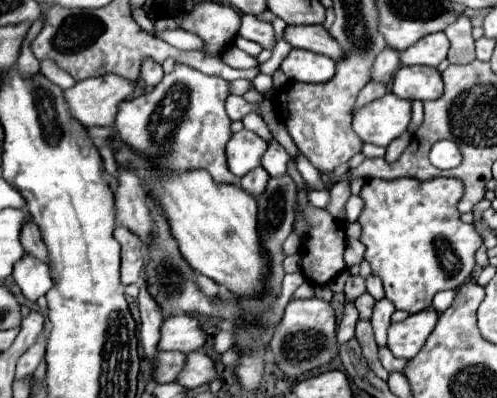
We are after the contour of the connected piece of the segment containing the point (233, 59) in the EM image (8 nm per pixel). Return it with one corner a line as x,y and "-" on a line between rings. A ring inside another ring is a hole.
235,44
229,46
229,48
225,48
225,50
221,52
221,58
225,60
225,64
229,64
229,66
233,66
233,68
239,68
239,70
241,70
241,68
253,68
253,66
259,64
253,56
245,54
245,52
239,50

